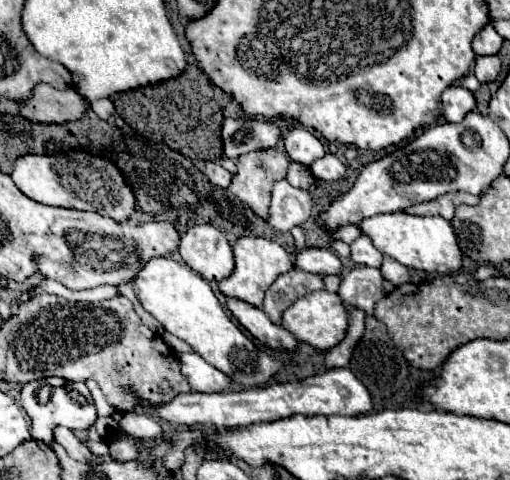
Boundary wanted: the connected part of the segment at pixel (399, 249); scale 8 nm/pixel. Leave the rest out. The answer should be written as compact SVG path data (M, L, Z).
M406 211L376 215L370 219L362 219L358 229L372 239L372 245L406 265L408 269L424 271L428 275L450 275L462 265L462 251L456 243L456 235L452 225L442 217L416 217Z

